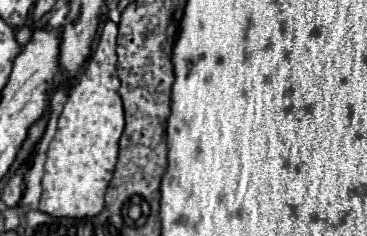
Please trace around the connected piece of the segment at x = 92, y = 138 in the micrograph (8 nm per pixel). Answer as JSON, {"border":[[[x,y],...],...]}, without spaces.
{"border":[[[107,20],[101,30],[99,46],[89,58],[83,78],[73,86],[59,116],[55,138],[47,150],[43,194],[39,200],[39,210],[45,214],[59,218],[85,218],[97,216],[103,210],[105,190],[115,170],[119,138],[125,128],[125,114],[119,96],[115,38],[117,24]]]}

